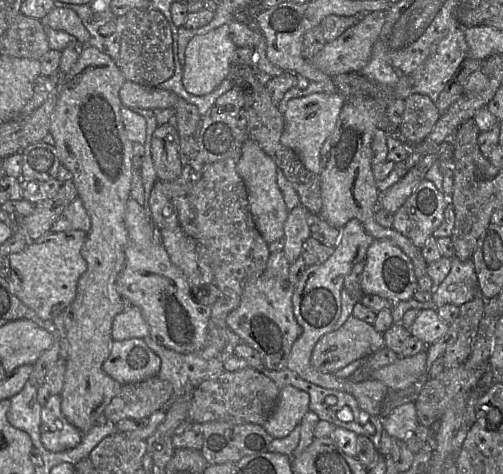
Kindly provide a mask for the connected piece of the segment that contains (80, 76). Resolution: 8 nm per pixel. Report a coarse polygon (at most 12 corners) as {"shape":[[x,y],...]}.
{"shape":[[85,45],[49,128],[91,220],[62,313],[61,409],[81,433],[103,371],[128,240],[133,142],[117,63]]}

